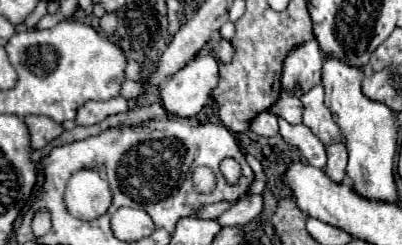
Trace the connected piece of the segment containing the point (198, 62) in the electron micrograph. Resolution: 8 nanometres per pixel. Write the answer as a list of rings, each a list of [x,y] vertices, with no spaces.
[[[197,55],[179,73],[167,79],[161,89],[161,103],[169,115],[195,117],[217,87],[219,69],[213,55]]]

